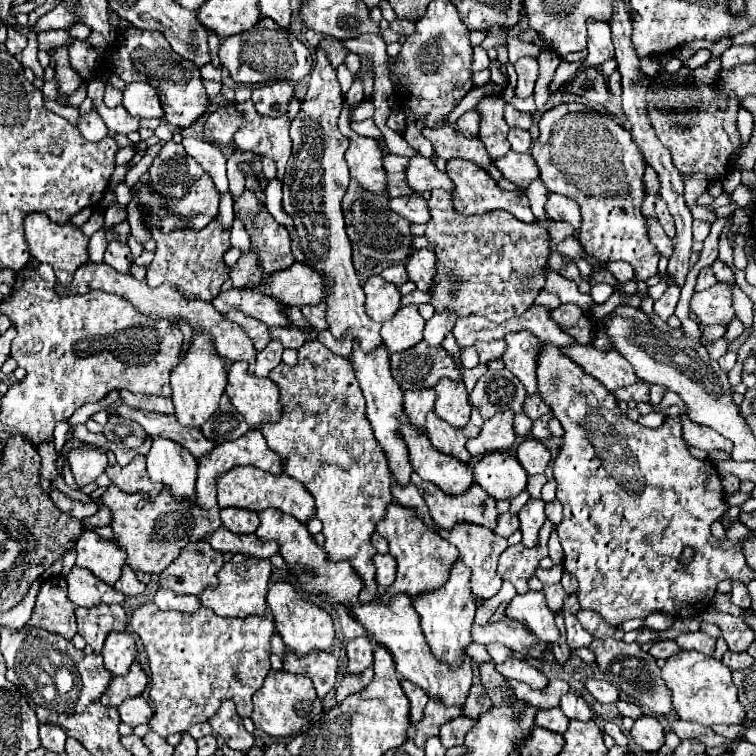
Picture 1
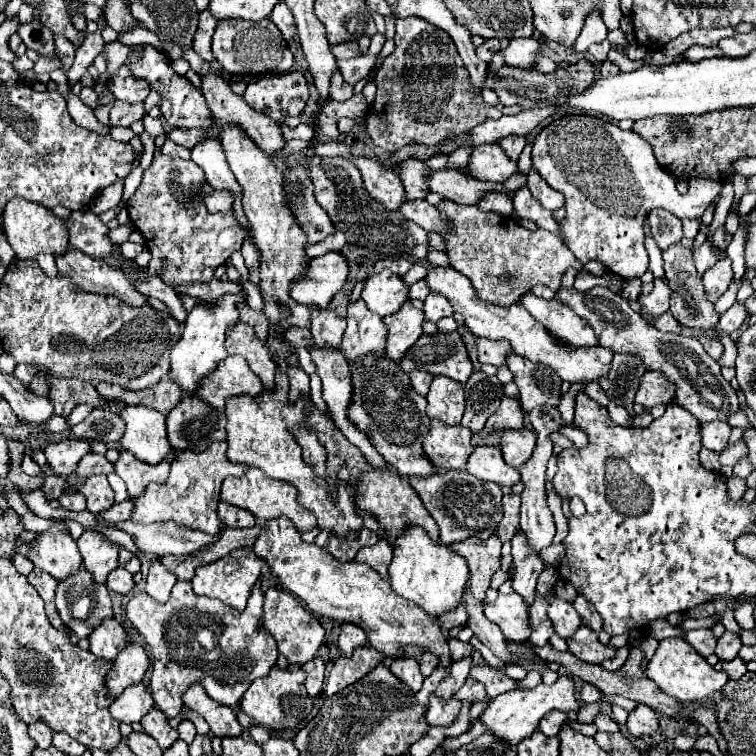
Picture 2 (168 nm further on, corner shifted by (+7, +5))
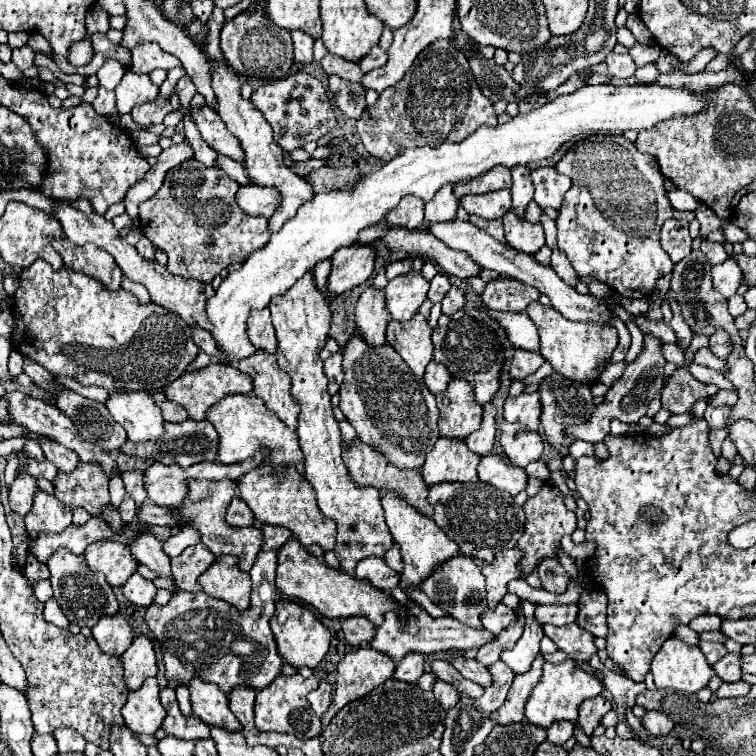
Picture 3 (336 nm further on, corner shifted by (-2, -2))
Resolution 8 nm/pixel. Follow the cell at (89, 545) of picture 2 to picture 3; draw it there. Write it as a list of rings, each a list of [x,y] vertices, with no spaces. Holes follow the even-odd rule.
[[[96,541],[86,547],[86,563],[92,571],[104,573],[112,587],[122,587],[136,571],[136,559],[126,545],[116,541]]]

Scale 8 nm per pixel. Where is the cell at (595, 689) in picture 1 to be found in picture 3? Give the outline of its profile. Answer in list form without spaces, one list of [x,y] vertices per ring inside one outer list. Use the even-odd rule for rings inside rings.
[[[602,695],[592,697],[592,699],[588,699],[588,701],[584,701],[584,703],[580,705],[580,717],[578,717],[576,725],[582,727],[582,729],[586,731],[586,735],[592,735],[592,731],[594,731],[596,725],[600,723],[602,715],[608,713],[610,709],[612,709],[612,705],[610,705],[608,699],[604,699]]]

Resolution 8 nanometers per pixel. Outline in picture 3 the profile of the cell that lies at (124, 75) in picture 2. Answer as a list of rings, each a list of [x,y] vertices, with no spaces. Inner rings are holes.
[[[126,71],[118,87],[114,89],[116,93],[116,107],[118,113],[130,113],[132,107],[150,103],[158,97],[158,87],[150,81],[148,75],[138,75],[132,71]]]

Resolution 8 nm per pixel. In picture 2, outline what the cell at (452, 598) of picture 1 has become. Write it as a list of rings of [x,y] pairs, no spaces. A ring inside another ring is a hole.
[[[407,526],[399,532],[393,546],[393,560],[389,564],[389,584],[393,592],[419,604],[427,614],[441,616],[459,606],[467,578],[469,568],[465,558],[451,552],[447,546],[433,542],[423,528]]]

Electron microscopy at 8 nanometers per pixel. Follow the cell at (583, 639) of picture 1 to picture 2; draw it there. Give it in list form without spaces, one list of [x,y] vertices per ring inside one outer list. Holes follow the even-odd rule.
[[[553,598],[549,602],[547,616],[549,616],[555,632],[563,638],[575,634],[575,628],[579,628],[579,624],[581,624],[581,618],[575,612],[573,604],[567,602],[567,600],[561,600],[561,598]]]

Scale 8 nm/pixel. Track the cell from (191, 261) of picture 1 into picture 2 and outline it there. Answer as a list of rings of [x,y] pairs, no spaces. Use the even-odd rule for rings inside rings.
[[[157,156],[153,164],[145,170],[141,186],[135,190],[135,194],[127,200],[127,212],[133,222],[133,226],[143,234],[153,258],[147,266],[147,272],[163,272],[167,276],[165,284],[193,284],[195,280],[211,280],[217,266],[221,266],[233,252],[241,250],[243,240],[247,238],[247,232],[241,228],[241,224],[235,220],[233,212],[219,212],[209,214],[201,198],[201,184],[205,182],[205,172],[191,160],[181,160],[173,156]],[[175,190],[181,190],[183,200],[175,194]]]

